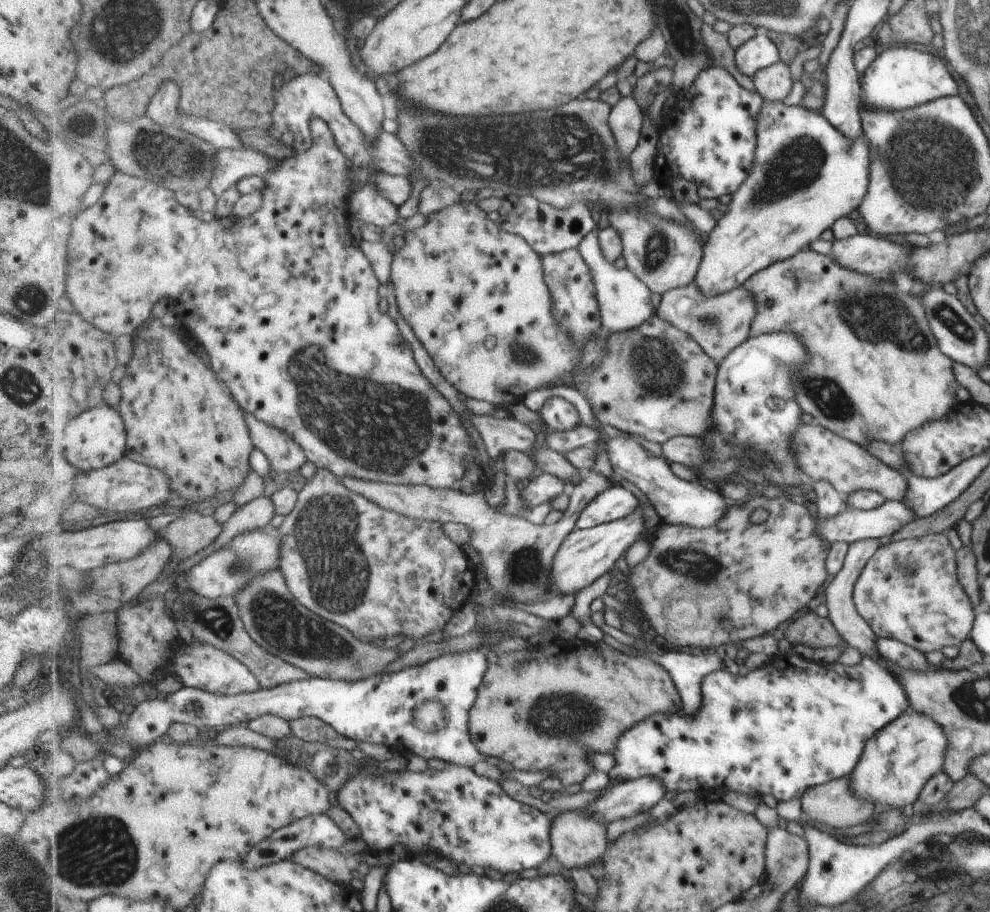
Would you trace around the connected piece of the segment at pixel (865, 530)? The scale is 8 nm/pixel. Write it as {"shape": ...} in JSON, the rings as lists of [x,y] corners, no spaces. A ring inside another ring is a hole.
{"shape":[[[885,500],[879,507],[875,507],[873,510],[868,511],[843,506],[843,508],[833,517],[823,521],[816,520],[816,533],[825,540],[828,540],[830,544],[837,541],[843,541],[850,545],[852,542],[856,541],[878,539],[881,538],[881,536],[889,537],[911,521],[916,520],[914,520],[914,514],[905,503],[901,501]]]}

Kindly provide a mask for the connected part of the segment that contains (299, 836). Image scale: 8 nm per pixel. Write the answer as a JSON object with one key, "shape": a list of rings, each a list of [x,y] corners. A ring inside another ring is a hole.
{"shape":[[[326,814],[308,816],[304,819],[296,820],[295,823],[290,824],[288,827],[276,830],[268,839],[260,842],[255,850],[251,852],[253,856],[246,858],[245,868],[256,871],[263,867],[291,859],[297,851],[309,847],[341,849],[343,842],[345,842],[343,830],[331,818],[327,817]]]}

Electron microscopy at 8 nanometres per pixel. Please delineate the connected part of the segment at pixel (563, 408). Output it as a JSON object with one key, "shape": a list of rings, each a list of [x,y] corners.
{"shape":[[[557,396],[548,398],[539,412],[542,413],[544,422],[555,428],[557,432],[568,431],[580,426],[577,408],[565,398]]]}

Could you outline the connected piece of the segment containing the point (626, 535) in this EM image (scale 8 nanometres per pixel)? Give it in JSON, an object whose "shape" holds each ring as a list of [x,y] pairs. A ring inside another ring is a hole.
{"shape":[[[643,510],[636,512],[624,519],[613,521],[604,525],[596,526],[590,529],[577,529],[569,533],[566,539],[563,539],[560,549],[555,555],[553,568],[550,570],[552,575],[552,585],[548,586],[548,592],[553,595],[576,594],[579,590],[591,586],[595,580],[605,576],[613,564],[623,556],[628,548],[637,542],[645,528],[643,522]]]}

